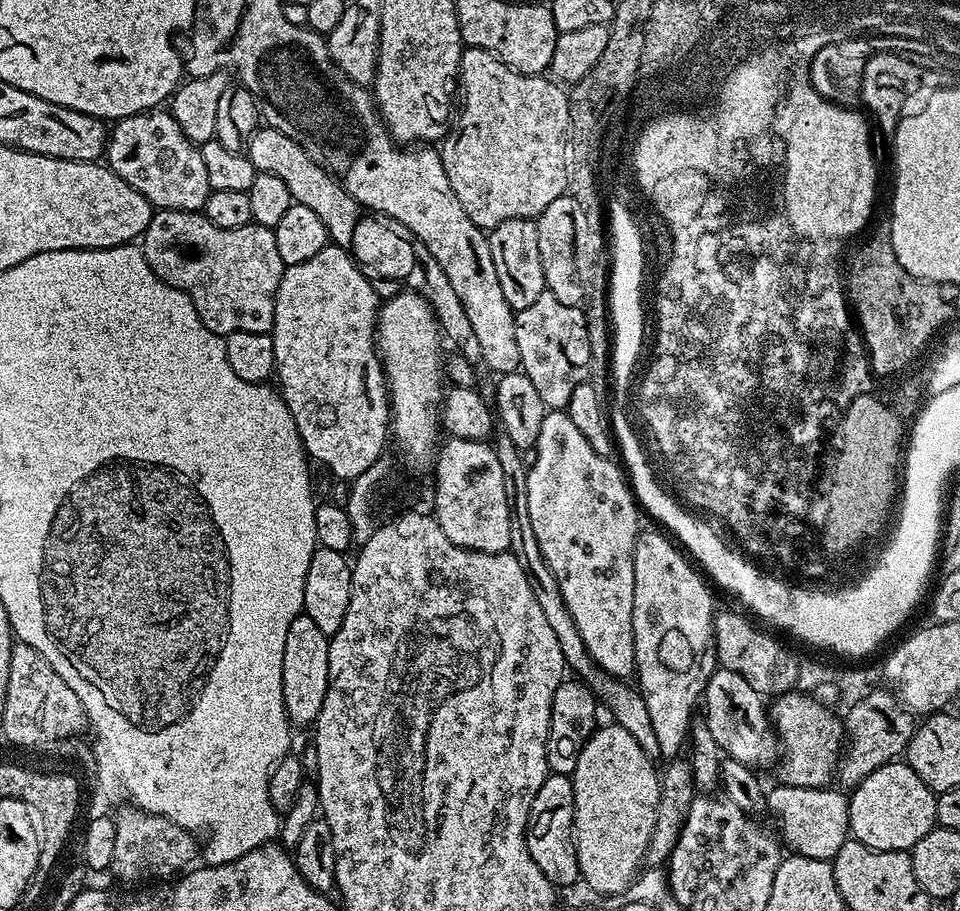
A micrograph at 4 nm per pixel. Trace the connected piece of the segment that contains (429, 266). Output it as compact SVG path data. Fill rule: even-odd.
M390 217L382 218L386 229L399 236L403 236L413 249L413 267L411 267L410 274L405 278L404 282L409 291L414 291L420 294L425 301L432 308L432 312L436 316L436 320L440 324L440 329L445 336L458 348L457 353L462 355L471 365L481 367L484 363L482 358L482 348L478 343L478 338L475 337L474 329L471 327L470 318L466 317L466 312L462 309L462 302L458 299L458 294L454 291L454 286L451 285L450 280L443 273L442 266L434 259L434 254L431 254L427 249L426 244L421 239L411 233L409 229L402 222Z

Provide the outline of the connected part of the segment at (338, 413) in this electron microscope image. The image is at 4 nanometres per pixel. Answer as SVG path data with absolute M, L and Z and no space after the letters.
M325 243L314 258L287 265L276 291L274 322L271 337L274 342L276 379L281 396L298 426L306 453L325 464L340 480L353 482L385 455L384 443L390 440L390 405L388 382L376 347L376 321L380 314L381 297L376 297L377 285L364 276L349 249Z

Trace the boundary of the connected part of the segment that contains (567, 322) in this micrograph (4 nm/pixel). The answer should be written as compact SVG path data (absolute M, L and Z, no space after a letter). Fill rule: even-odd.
M545 291L526 310L516 313L516 325L514 336L518 338L518 354L520 355L520 368L534 382L539 397L548 410L567 409L570 402L570 394L574 394L574 386L585 383L589 379L592 370L592 351L590 350L590 338L588 337L588 325L584 317L583 307L575 308L558 302L554 294Z

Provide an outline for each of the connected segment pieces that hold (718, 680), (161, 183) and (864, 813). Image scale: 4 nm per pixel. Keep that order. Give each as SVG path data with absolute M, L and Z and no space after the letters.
M717 667L702 697L702 713L709 720L710 731L727 759L742 762L753 770L761 770L777 759L778 737L765 697L754 690L754 686L750 686L742 674Z
M163 107L154 108L147 112L139 112L115 121L108 133L106 145L106 164L118 178L130 182L138 194L142 194L156 210L178 210L179 212L201 211L209 194L206 166L202 162L199 147L182 134L178 122L172 117L171 111Z
M907 762L884 764L848 796L851 839L883 852L908 852L936 823L936 797Z

